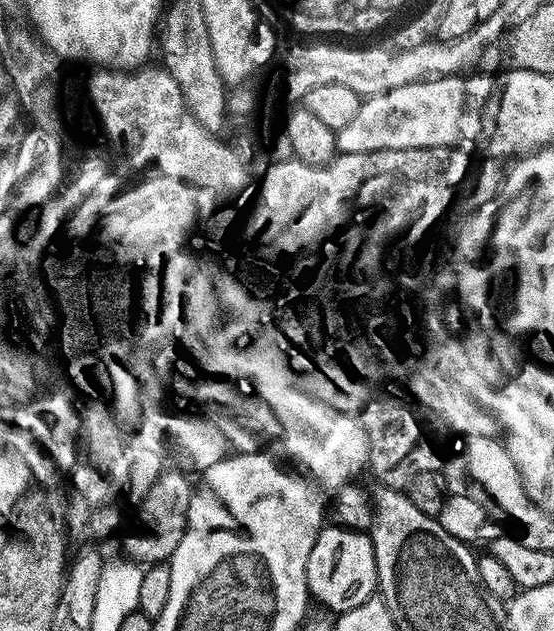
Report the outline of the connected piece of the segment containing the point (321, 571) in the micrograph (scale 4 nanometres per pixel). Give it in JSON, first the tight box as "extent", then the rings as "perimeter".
{"extent":[307,526,378,613],"perimeter":[[[324,526],[307,558],[307,590],[310,598],[314,601],[316,599],[321,606],[328,607],[329,610],[335,611],[334,613],[342,613],[349,609],[357,609],[357,605],[372,598],[376,594],[378,586],[377,561],[370,534],[353,531],[350,527]]]}

